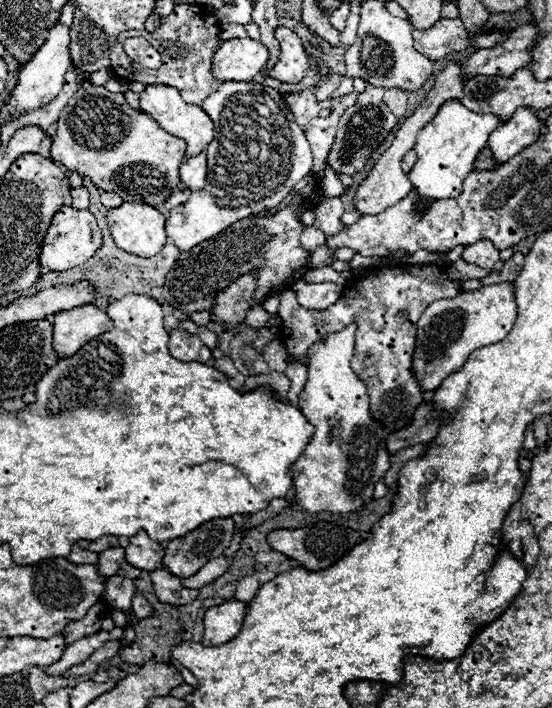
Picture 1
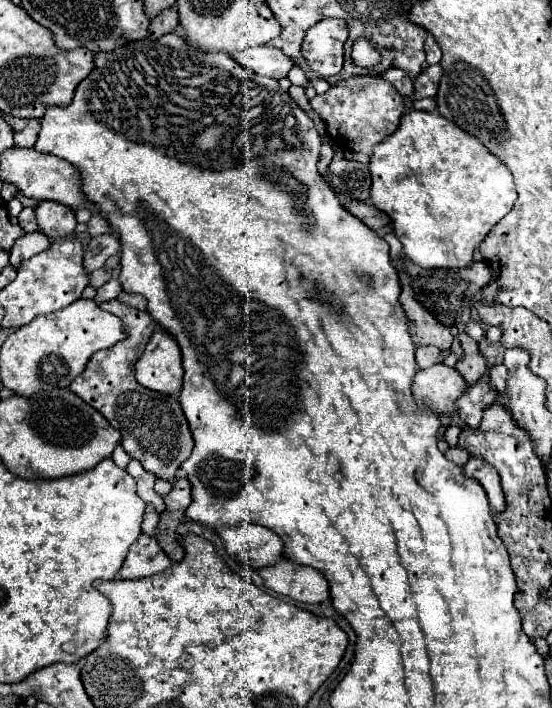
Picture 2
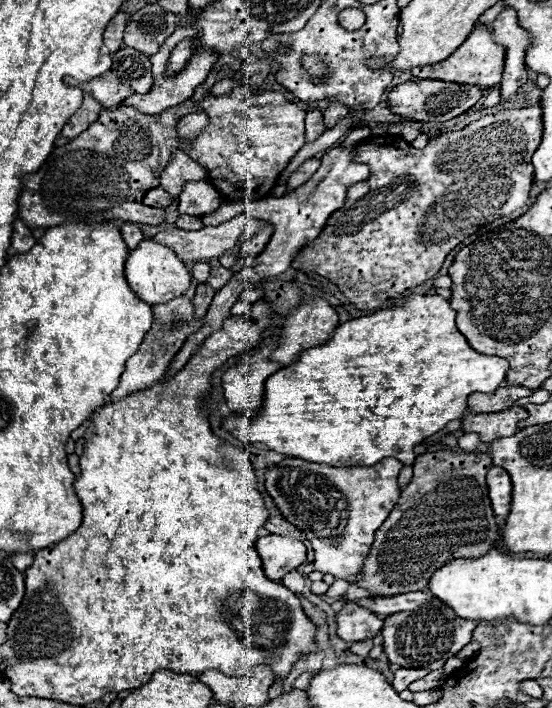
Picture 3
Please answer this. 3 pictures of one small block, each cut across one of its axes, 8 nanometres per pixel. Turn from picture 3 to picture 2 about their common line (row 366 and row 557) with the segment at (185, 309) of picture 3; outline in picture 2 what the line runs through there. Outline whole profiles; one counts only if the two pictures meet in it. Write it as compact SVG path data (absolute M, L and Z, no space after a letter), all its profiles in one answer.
M140 534L138 540L130 546L130 552L128 552L120 572L116 574L116 578L124 578L124 580L146 578L146 576L160 574L170 566L172 566L172 562L162 552L156 538Z

